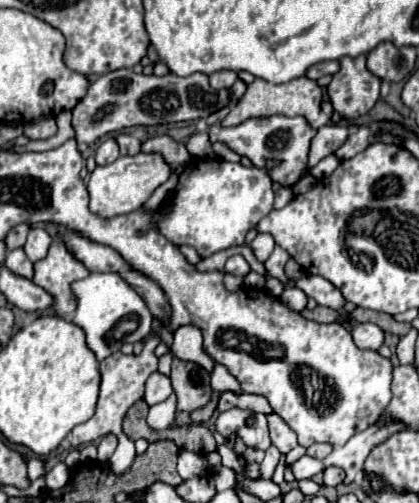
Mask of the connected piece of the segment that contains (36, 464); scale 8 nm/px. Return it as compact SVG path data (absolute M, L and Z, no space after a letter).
M33 457L27 461L27 467L29 467L29 479L35 481L39 477L45 475L45 461L41 457Z

